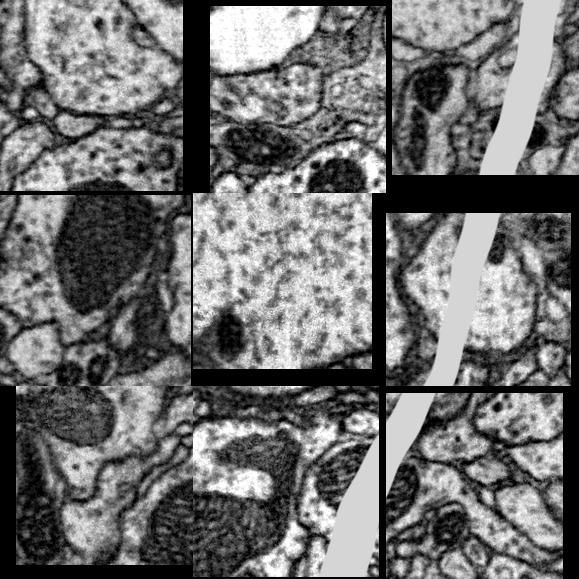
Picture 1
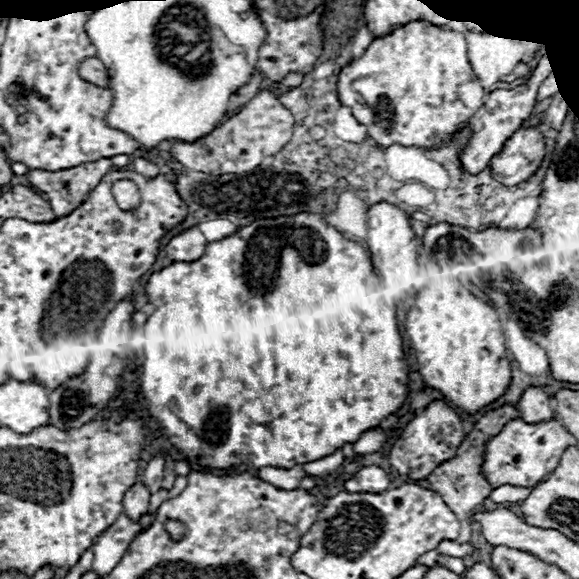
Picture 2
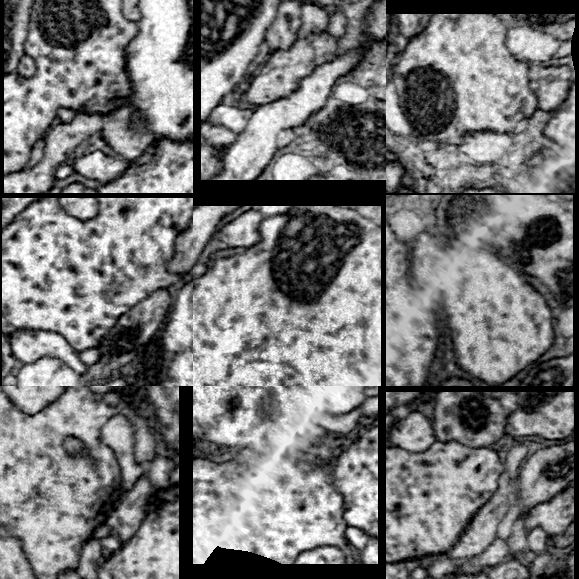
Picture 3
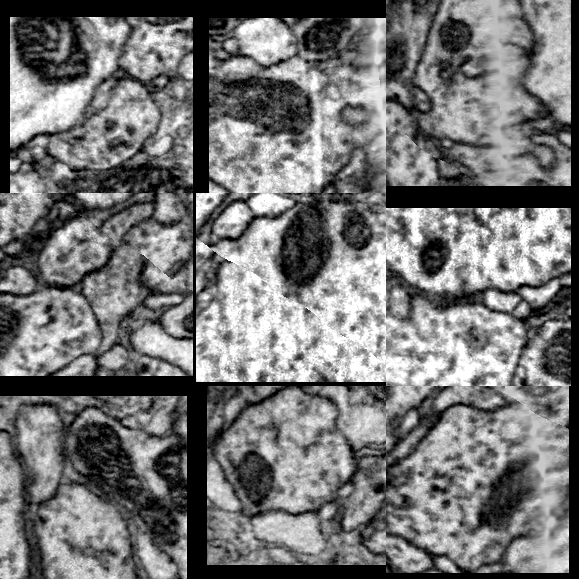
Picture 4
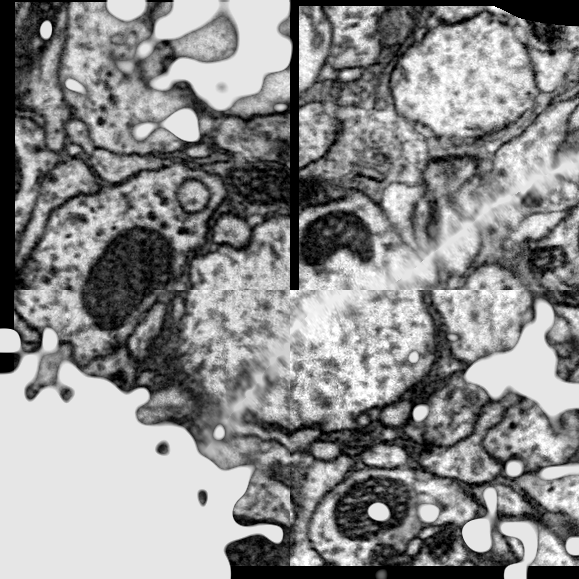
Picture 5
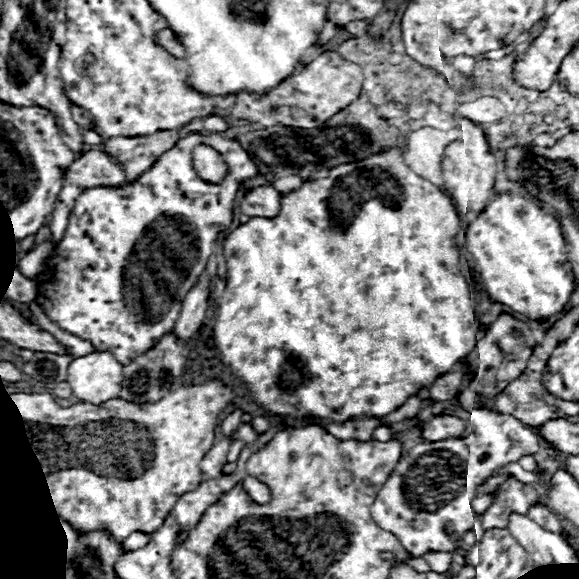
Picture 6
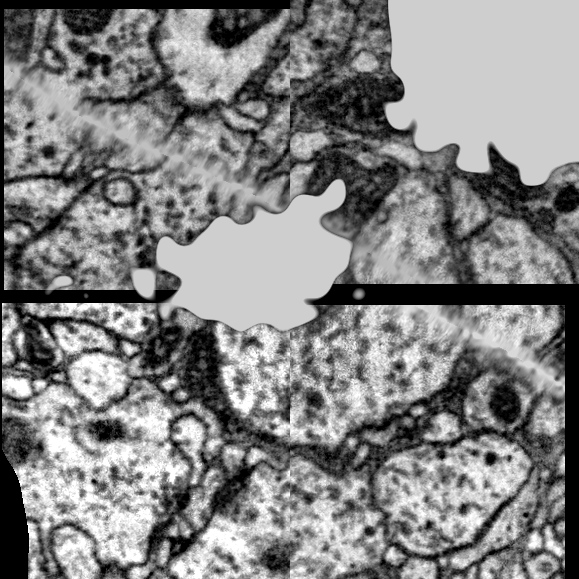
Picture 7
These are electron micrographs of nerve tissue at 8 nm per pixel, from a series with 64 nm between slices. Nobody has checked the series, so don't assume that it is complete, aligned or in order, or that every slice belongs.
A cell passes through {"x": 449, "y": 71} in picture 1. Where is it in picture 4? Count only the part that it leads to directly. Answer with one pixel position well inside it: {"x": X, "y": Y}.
{"x": 39, "y": 430}

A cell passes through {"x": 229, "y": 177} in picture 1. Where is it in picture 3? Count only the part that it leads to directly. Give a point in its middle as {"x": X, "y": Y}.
{"x": 242, "y": 232}

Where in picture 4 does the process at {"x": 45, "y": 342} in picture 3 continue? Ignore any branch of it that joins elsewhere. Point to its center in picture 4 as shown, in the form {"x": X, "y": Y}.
{"x": 403, "y": 555}

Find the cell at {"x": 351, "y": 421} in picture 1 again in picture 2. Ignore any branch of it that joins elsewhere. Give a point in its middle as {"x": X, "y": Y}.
{"x": 371, "y": 479}

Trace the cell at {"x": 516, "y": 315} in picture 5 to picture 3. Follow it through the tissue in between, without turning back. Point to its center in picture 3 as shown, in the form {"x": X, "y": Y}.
{"x": 500, "y": 325}

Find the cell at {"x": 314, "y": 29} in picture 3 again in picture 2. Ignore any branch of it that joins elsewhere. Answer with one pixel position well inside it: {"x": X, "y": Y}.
{"x": 263, "y": 129}

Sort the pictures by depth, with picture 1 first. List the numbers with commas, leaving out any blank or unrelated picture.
1, 5, 6, 2, 4, 7, 3

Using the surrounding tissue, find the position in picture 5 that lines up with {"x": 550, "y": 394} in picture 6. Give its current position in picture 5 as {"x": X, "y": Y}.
{"x": 498, "y": 460}

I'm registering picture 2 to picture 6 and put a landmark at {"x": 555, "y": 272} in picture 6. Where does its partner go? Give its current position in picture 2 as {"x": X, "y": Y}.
{"x": 489, "y": 357}

